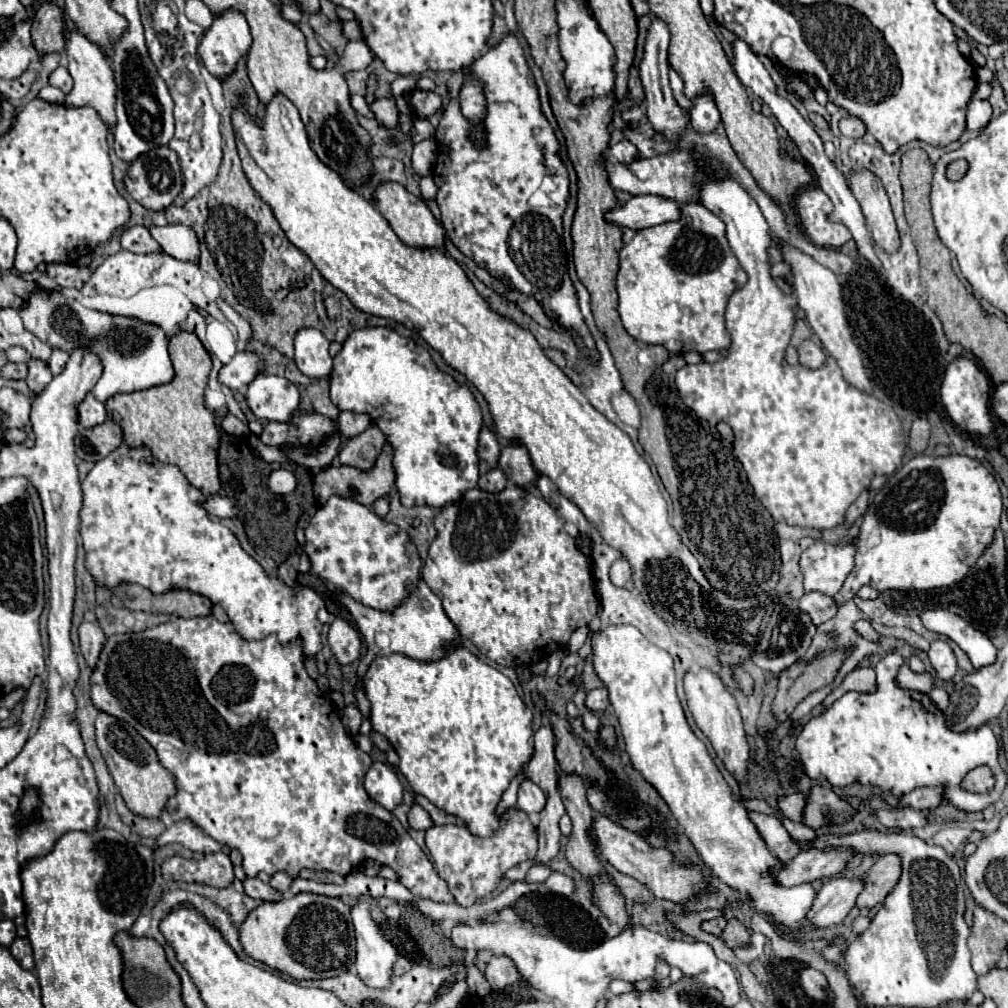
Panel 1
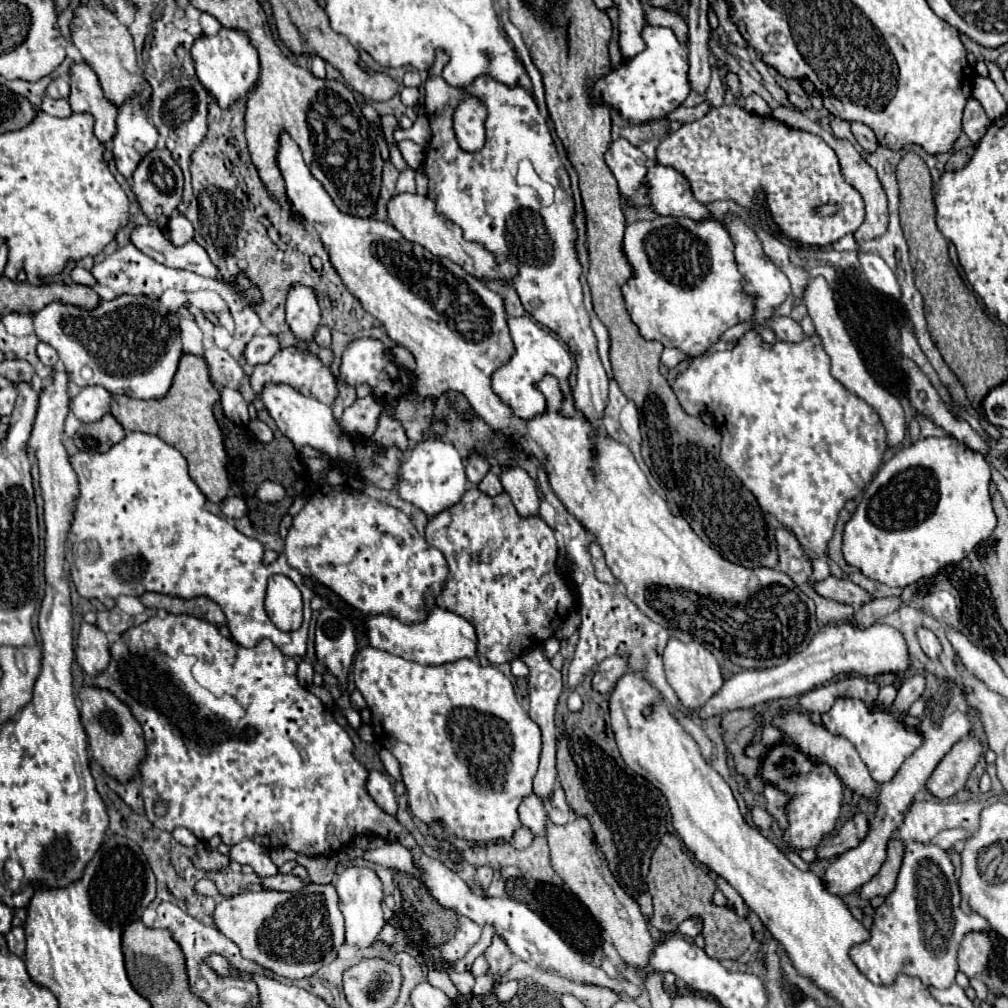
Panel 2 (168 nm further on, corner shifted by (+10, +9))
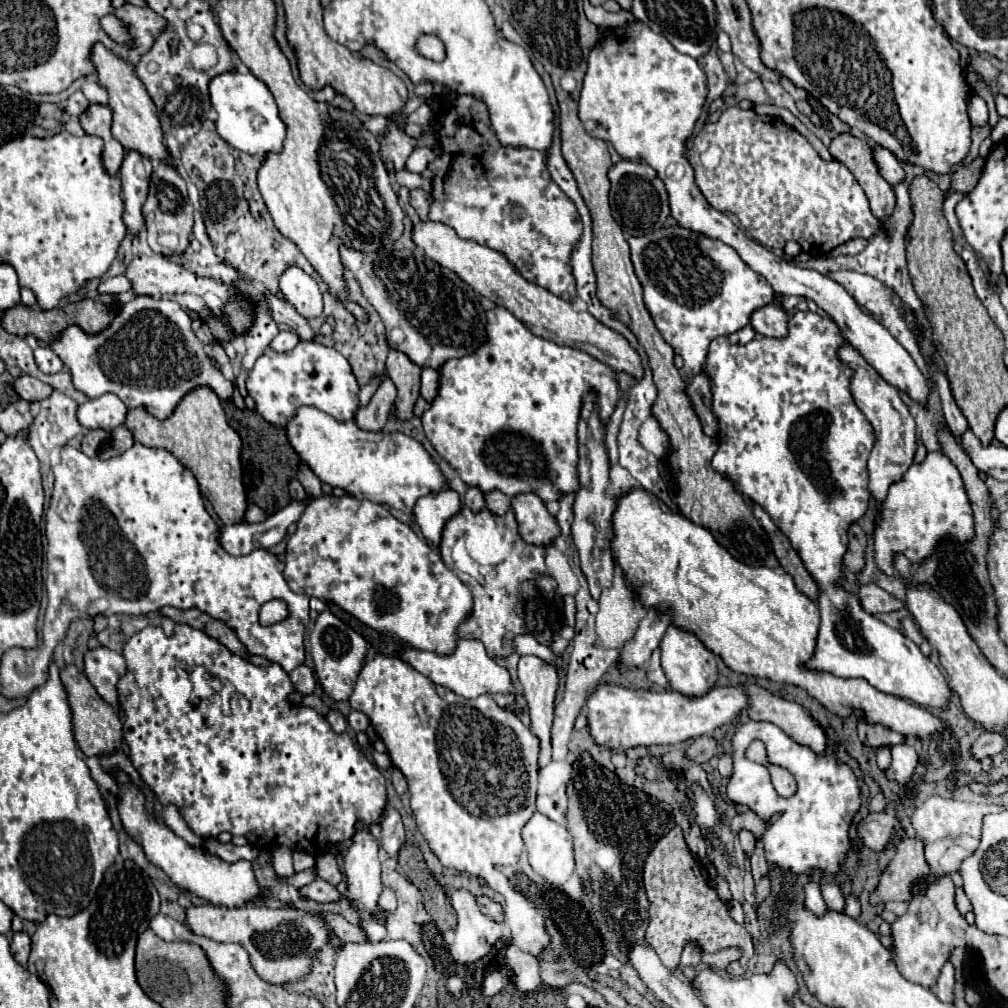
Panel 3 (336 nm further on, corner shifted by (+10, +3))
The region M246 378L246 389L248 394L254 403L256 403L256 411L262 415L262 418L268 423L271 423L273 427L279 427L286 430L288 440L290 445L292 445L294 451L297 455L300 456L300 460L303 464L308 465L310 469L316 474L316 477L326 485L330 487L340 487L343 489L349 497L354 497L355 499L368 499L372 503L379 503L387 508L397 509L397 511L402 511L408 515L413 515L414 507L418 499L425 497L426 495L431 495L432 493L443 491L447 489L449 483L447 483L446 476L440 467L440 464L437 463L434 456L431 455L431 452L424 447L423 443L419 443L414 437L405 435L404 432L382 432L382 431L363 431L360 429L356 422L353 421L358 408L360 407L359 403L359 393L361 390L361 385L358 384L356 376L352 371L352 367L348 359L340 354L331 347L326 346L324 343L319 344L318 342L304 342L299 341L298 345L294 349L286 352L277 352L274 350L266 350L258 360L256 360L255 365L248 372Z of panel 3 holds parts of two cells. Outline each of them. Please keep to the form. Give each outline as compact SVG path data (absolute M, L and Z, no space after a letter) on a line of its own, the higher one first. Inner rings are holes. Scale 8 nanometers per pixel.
M299 341L290 351L266 350L248 373L248 394L256 403L256 411L273 427L286 430L288 421L302 406L316 407L340 422L352 421L360 407L361 385L350 362L324 343Z
M302 406L288 421L286 434L301 462L310 467L321 483L340 487L355 499L368 499L413 515L418 499L449 486L431 452L404 432L363 431L353 420L336 421L316 407Z

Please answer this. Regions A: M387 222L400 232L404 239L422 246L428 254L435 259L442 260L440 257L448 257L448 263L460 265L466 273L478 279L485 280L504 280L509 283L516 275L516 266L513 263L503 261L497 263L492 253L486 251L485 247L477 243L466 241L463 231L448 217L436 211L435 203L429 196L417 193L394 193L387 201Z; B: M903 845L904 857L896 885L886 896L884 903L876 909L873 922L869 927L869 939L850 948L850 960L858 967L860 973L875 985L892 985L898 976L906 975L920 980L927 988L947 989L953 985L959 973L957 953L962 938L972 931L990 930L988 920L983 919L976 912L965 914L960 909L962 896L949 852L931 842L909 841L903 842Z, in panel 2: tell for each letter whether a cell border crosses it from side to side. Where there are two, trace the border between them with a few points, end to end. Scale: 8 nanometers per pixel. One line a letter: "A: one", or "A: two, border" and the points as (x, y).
A: one
B: one

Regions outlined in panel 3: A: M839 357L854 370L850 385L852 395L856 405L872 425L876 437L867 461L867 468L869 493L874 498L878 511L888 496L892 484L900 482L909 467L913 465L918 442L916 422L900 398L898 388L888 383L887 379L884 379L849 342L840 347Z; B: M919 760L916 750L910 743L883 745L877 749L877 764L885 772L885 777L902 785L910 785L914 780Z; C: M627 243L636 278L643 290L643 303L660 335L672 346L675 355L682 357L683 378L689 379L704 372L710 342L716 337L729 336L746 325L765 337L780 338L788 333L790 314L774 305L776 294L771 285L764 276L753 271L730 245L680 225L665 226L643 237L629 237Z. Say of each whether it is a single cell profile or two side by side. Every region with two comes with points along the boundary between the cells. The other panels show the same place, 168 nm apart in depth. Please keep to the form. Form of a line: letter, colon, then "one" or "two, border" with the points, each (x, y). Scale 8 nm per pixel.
A: one
B: two, border (891, 746), (890, 763), (885, 772)
C: two, border (772, 302), (757, 308), (748, 317), (749, 324)

